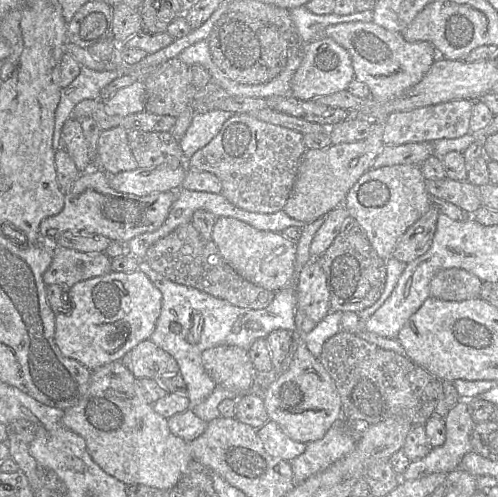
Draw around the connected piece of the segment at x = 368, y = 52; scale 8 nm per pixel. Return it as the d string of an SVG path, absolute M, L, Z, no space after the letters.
M349 22L329 26L324 37L333 39L350 54L355 79L365 83L376 102L393 100L422 81L439 54L429 42L410 43L401 33L391 32L373 22Z

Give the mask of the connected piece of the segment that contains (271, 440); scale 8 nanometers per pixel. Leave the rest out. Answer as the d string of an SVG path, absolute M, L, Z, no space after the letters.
M271 419L256 430L263 448L271 456L291 462L306 450L307 443L293 440L278 423Z

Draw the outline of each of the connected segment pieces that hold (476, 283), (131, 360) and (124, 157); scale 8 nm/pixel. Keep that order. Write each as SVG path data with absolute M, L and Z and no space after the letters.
M460 268L439 271L430 282L430 296L443 301L460 302L478 298L482 281Z
M151 339L144 340L127 352L121 363L138 379L157 379L163 375L179 373L174 357L164 351Z
M122 125L101 132L97 155L101 167L107 173L117 175L139 167L130 149L127 135L128 130Z

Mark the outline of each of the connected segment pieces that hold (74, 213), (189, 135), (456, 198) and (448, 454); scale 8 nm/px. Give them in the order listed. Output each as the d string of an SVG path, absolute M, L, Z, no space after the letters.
M87 171L65 192L62 211L43 219L39 225L42 243L54 243L54 235L66 231L98 234L111 241L128 242L132 238L159 229L168 217L176 199L176 191L157 192L146 196L120 193L114 190L103 171Z
M215 109L213 111L205 113L205 114L197 114L197 115L194 116L189 128L187 129L187 131L185 132L184 136L182 137L182 139L180 141L180 146L182 148L182 151L183 151L184 155L185 155L185 158L186 158L186 166L187 166L187 160L190 159L196 151L198 151L199 149L201 149L204 146L206 146L209 142L211 142L211 140L220 131L220 129L222 128L223 124L232 115L234 115L234 113L232 113L232 112L224 111L224 110L220 110L220 109Z
M448 177L441 180L426 180L431 197L443 199L472 214L482 207L480 187L468 181L455 181Z
M462 400L455 405L447 414L445 419L446 440L443 445L433 447L433 449L424 458L412 461L406 471L401 476L402 480L416 480L433 473L446 473L460 468L463 457L472 450L472 433L476 427L468 400Z

